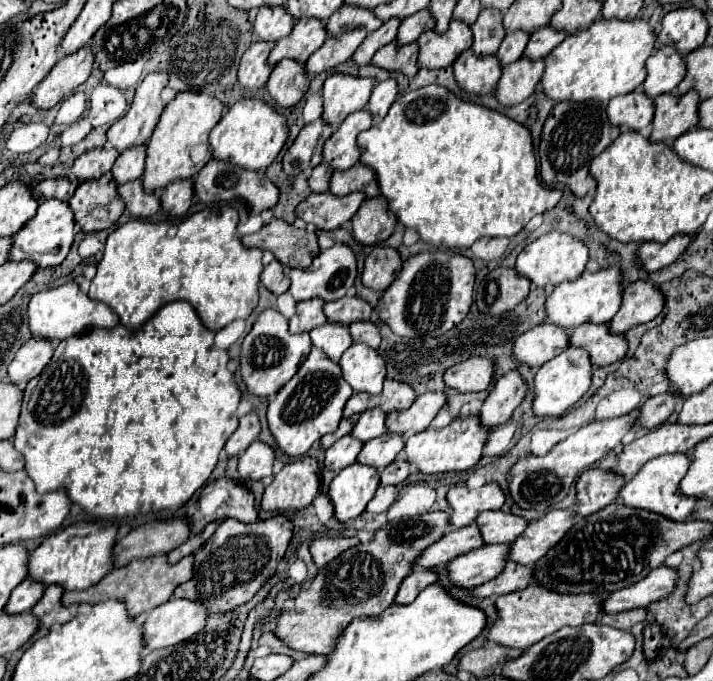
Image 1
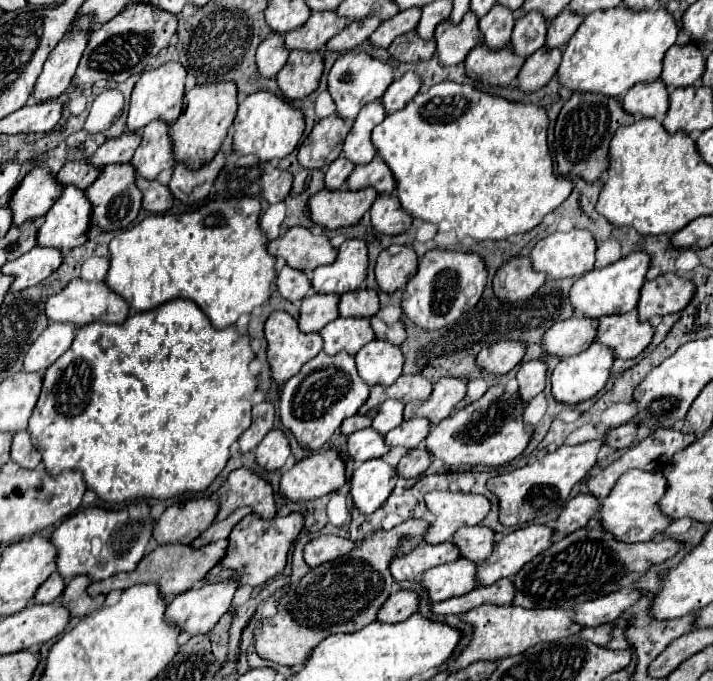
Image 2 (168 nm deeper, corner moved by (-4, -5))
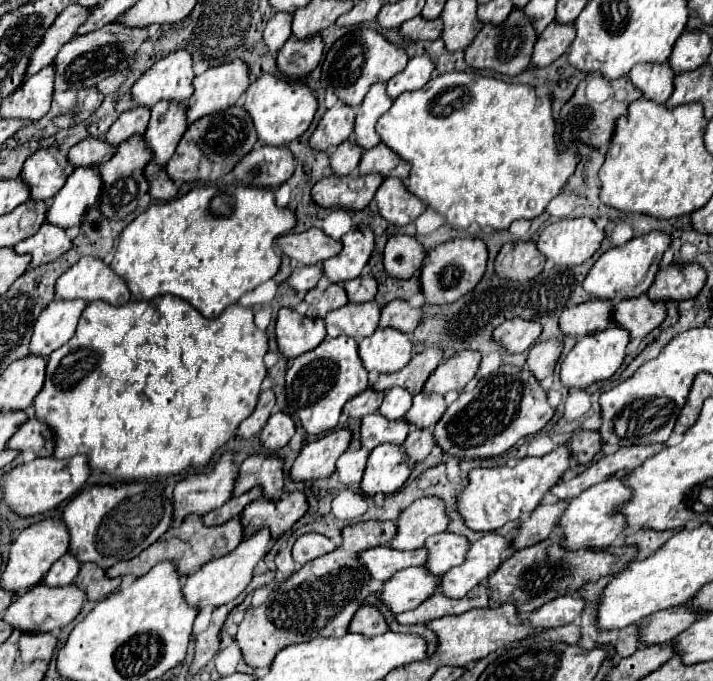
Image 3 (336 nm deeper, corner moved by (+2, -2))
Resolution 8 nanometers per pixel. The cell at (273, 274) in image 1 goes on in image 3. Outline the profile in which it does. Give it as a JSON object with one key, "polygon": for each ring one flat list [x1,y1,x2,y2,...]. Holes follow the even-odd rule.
{"polygon":[[303,266,303,268,297,268,297,270,289,276,289,284,291,284,297,292,307,292,307,290,315,288,321,278,323,278,321,266]]}

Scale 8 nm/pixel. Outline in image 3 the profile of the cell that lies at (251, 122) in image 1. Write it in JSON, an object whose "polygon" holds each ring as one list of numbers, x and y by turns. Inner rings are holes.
{"polygon":[[263,74,261,78,255,78,251,82,251,86,247,88,243,106,253,118,253,124,255,124,257,136,259,136,259,144,285,146,307,132,307,128,311,126,315,112,317,112,317,98,315,98,313,90,303,82,295,82,295,80,287,82,281,76]]}

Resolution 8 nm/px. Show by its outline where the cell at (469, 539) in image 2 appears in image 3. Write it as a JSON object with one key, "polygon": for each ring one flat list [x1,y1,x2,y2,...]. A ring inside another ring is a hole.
{"polygon":[[451,532,429,536,425,542,425,550,429,554,429,558,425,560,425,568,431,574,441,576,445,574,445,570,457,566,459,562,465,562,467,548,469,548,467,538,451,534]]}

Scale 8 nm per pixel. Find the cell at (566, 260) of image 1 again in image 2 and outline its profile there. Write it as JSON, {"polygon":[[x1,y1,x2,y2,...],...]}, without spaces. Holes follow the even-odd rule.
{"polygon":[[557,231,535,243,531,251,531,263,535,271,545,273,549,279,579,277,593,269,595,247,595,239,589,231]]}

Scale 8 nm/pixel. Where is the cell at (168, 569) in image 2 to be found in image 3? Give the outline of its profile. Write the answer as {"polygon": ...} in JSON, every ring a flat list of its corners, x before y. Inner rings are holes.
{"polygon":[[189,514,181,524,173,526,163,538,159,538,153,546,149,546,149,550,141,552,137,558,129,560,129,562,119,562,117,566,111,566,107,570,107,576,125,576,125,574,135,574,135,576,143,576,147,574,155,564,169,560,173,564,177,564,181,574,189,574,191,570,219,558,221,554,229,554,229,550,233,550,237,546,237,542,241,542,245,536,243,526,241,526,241,518,231,518,229,522,221,524,221,526,205,526,201,522,201,516,197,514]]}

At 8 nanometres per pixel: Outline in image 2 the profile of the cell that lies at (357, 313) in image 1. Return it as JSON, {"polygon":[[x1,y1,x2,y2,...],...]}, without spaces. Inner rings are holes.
{"polygon":[[357,289,345,293,339,301,339,315,343,317,373,317,379,311,377,291,373,289]]}

